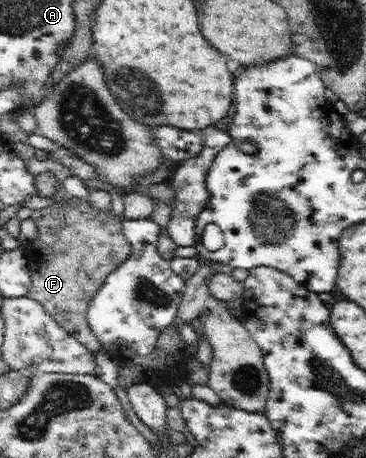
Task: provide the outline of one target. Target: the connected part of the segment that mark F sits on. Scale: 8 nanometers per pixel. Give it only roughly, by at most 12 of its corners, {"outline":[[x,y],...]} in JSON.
{"outline":[[80,198],[36,209],[35,299],[92,353],[87,313],[132,253],[123,220]]}

